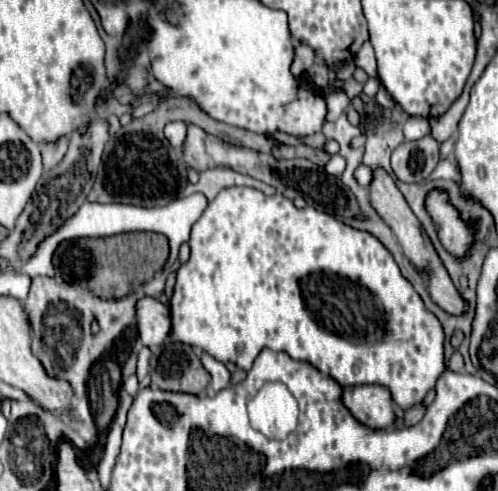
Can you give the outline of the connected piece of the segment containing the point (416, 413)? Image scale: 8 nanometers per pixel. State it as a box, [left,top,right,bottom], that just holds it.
[403,404,425,428]

